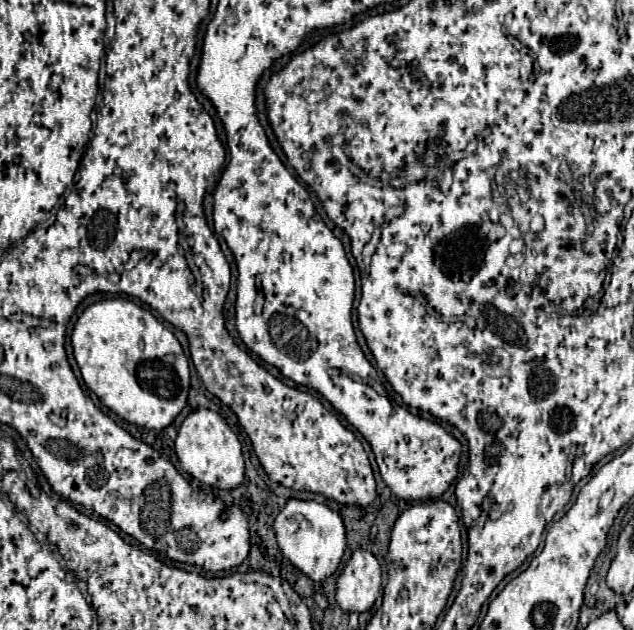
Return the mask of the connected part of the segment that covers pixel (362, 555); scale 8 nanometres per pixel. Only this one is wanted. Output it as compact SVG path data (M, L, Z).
M357 549L337 579L337 603L343 611L367 611L381 589L381 567L373 553Z

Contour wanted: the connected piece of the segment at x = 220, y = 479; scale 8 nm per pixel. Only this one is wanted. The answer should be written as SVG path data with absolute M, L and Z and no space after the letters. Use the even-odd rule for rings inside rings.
M203 407L191 411L179 427L179 435L175 439L175 453L179 457L181 467L205 485L219 487L219 489L233 489L239 487L245 477L241 443L237 435L231 431L231 427L227 425L227 421L217 411L203 409Z

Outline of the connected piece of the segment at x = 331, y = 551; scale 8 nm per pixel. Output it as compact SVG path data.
M289 499L287 505L277 515L273 527L283 555L309 579L323 581L325 577L335 573L347 545L345 525L337 511L313 499Z

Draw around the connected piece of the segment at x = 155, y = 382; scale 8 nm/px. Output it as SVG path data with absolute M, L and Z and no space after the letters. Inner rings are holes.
M123 297L97 301L89 305L75 323L71 343L85 385L121 419L147 429L165 429L185 407L189 391L187 357L177 337L145 307Z

